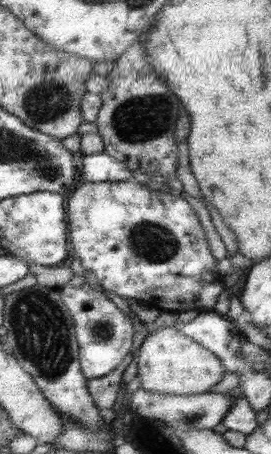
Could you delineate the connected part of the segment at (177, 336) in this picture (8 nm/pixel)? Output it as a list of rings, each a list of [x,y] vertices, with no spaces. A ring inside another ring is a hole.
[[[171,326],[157,328],[146,336],[135,357],[133,370],[137,372],[133,377],[143,390],[169,396],[209,393],[209,389],[220,382],[225,374],[218,355]]]

